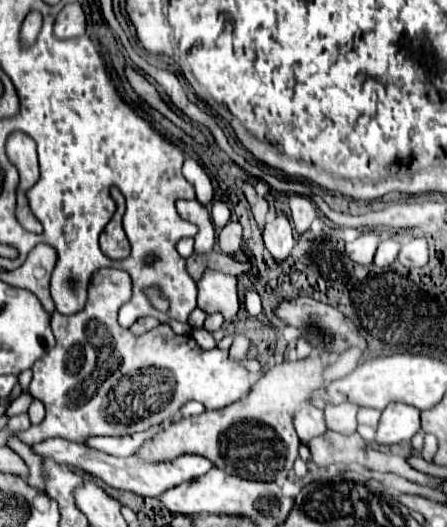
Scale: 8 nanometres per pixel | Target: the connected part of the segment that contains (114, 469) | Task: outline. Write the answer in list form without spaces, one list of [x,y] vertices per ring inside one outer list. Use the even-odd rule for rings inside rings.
[[[50,438],[46,442],[34,444],[32,450],[40,456],[46,454],[46,456],[54,458],[56,462],[62,462],[64,466],[80,468],[80,470],[100,478],[102,482],[106,482],[112,488],[128,490],[128,492],[134,492],[138,496],[160,496],[162,492],[166,492],[166,490],[170,490],[170,488],[174,488],[186,480],[194,480],[194,478],[206,474],[214,466],[208,458],[204,458],[200,454],[182,454],[182,456],[174,458],[174,462],[148,462],[148,460],[138,458],[138,456],[128,456],[128,458],[110,456],[110,454],[104,454],[104,452],[94,450],[90,446],[60,440],[60,438],[54,438],[54,440]]]

